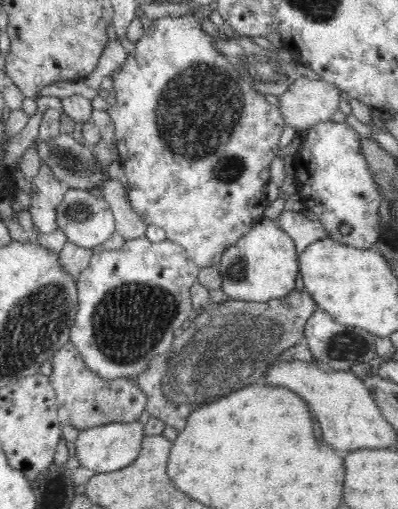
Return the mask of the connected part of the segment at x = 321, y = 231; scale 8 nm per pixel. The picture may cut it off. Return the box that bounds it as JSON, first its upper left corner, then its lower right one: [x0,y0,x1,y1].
[276,210,329,262]

